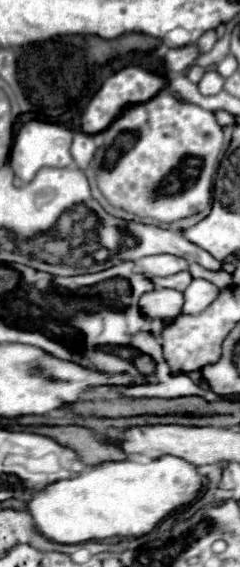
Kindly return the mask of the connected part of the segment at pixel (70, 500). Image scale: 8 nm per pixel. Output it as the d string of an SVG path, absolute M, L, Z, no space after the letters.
M162 455L158 459L104 461L82 469L72 479L50 483L34 491L26 507L36 529L56 543L84 543L106 537L140 537L154 529L170 511L188 505L206 479L196 473L196 467L184 459Z

